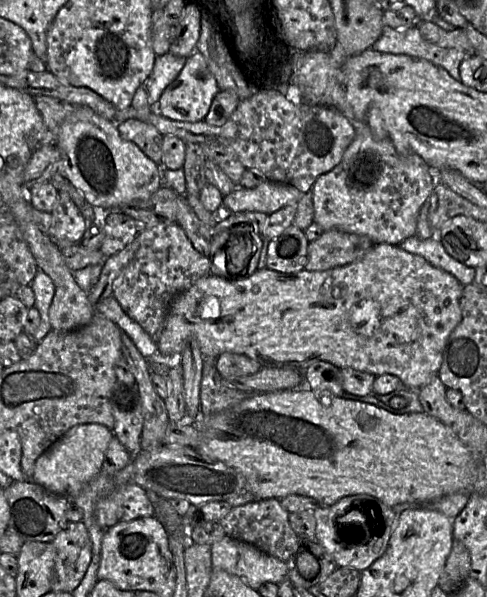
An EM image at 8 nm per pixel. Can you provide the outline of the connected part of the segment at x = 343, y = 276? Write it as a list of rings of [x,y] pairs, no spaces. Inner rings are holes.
[[[387,243],[375,244],[363,257],[350,264],[331,268],[324,271],[309,271],[303,269],[293,273],[282,273],[272,269],[258,269],[249,277],[230,280],[221,276],[209,274],[200,278],[188,290],[178,294],[170,304],[163,328],[155,338],[158,352],[165,357],[178,357],[191,339],[196,339],[205,360],[217,358],[225,352],[243,354],[259,362],[262,367],[296,367],[305,369],[310,363],[321,360],[327,361],[342,369],[350,367],[359,371],[380,376],[392,374],[401,379],[408,389],[418,390],[427,385],[431,379],[438,375],[442,363],[443,350],[446,342],[461,322],[462,312],[460,298],[464,286],[451,274],[432,266],[423,257],[411,254],[399,245]]]

